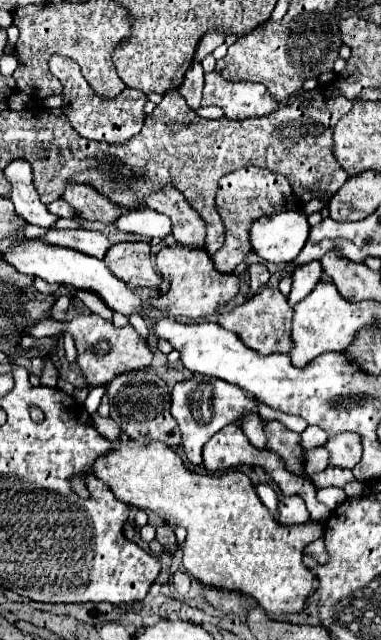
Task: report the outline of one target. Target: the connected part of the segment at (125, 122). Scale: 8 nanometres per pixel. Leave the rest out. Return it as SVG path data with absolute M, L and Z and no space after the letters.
M53 55L49 61L51 73L63 83L63 113L75 127L75 131L85 139L101 139L101 141L121 141L123 137L133 137L143 127L143 105L147 101L145 93L139 89L125 89L115 99L103 99L93 93L89 83L83 79L79 65L73 59L67 59L63 55Z

